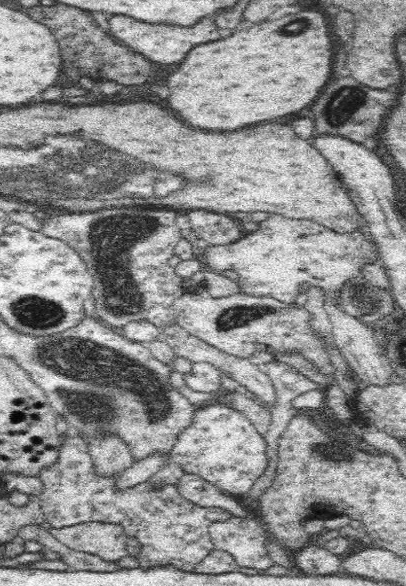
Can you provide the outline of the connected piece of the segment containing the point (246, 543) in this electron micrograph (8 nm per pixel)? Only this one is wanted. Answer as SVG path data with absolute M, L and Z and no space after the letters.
M257 512L248 513L247 518L232 516L209 526L209 537L216 549L229 552L240 566L262 570L275 564L266 551L267 532Z

